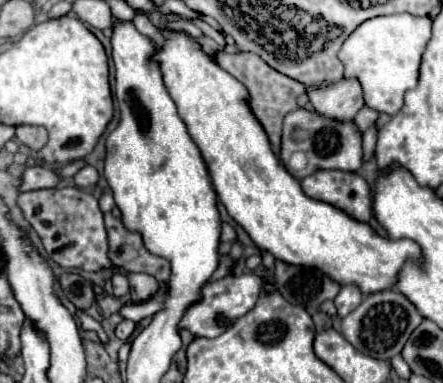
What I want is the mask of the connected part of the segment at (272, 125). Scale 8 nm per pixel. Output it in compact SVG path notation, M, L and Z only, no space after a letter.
M220 52L220 54L216 56L216 62L218 62L226 72L230 72L236 80L240 80L240 82L248 88L248 92L250 92L250 96L252 96L252 100L250 100L252 112L254 112L256 118L262 122L262 126L264 126L264 130L266 130L266 134L268 134L268 140L270 140L274 152L278 154L278 152L280 152L282 120L284 120L284 116L286 116L288 112L292 112L292 110L298 108L296 98L298 98L300 94L304 94L304 84L300 84L298 80L292 80L292 78L280 74L278 70L270 68L260 56L250 54L250 52L240 52L240 54Z

